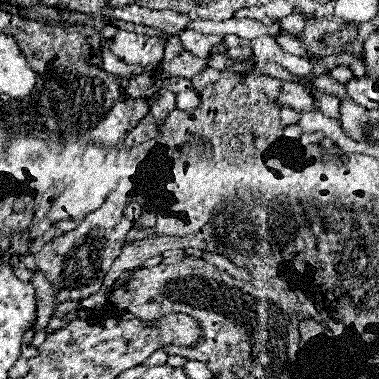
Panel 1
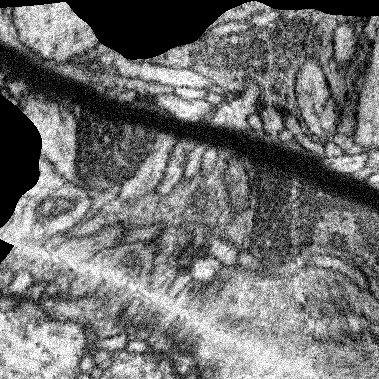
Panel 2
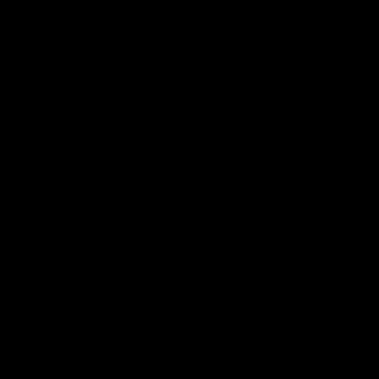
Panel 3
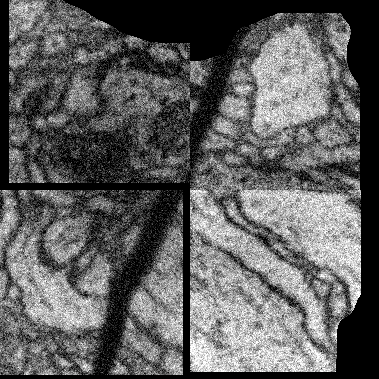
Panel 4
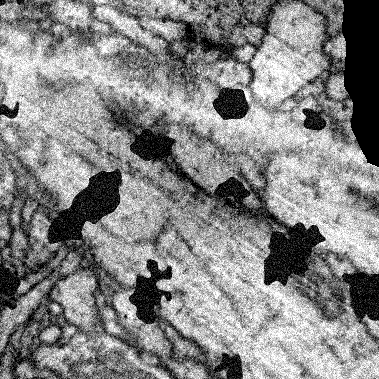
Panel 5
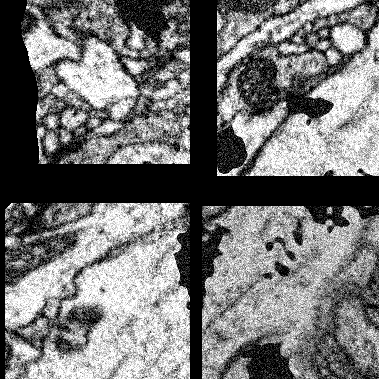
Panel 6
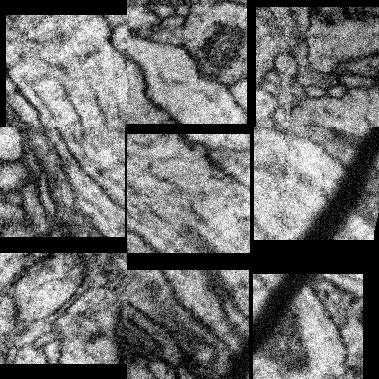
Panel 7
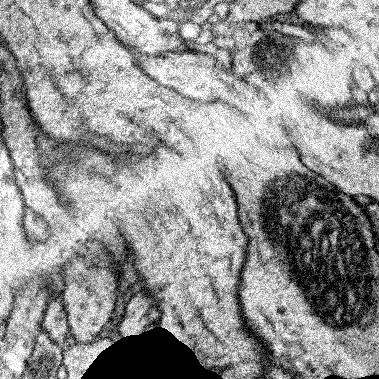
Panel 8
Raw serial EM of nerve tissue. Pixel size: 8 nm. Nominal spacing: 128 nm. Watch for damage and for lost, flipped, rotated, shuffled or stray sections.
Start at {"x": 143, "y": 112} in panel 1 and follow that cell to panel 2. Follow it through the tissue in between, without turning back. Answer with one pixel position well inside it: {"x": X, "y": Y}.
{"x": 150, "y": 176}

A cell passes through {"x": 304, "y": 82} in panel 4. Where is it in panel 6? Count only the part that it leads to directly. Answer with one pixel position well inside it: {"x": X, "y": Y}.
{"x": 98, "y": 79}

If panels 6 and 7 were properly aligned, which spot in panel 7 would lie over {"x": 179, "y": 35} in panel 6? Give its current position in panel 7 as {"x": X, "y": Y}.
{"x": 299, "y": 45}

